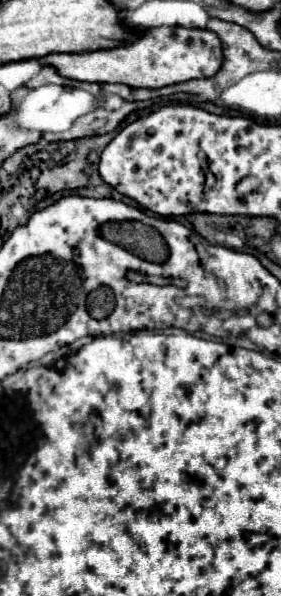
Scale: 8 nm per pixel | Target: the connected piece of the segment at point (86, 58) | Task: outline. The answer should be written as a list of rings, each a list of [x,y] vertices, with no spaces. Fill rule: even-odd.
[[[175,26],[175,28],[147,30],[145,34],[123,46],[107,50],[89,50],[79,54],[49,54],[41,60],[57,68],[61,76],[71,80],[97,82],[97,84],[111,82],[111,84],[127,84],[131,88],[159,90],[193,78],[213,78],[223,66],[223,48],[215,32]]]

